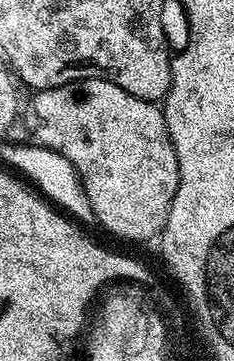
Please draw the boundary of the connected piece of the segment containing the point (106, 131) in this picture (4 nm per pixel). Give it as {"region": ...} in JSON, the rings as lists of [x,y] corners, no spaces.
{"region":[[[83,78],[80,82],[71,82],[65,86],[55,86],[49,90],[37,90],[31,95],[32,103],[27,103],[26,114],[32,117],[31,136],[39,145],[46,149],[53,149],[54,152],[61,153],[69,160],[70,164],[77,170],[81,184],[84,185],[86,196],[89,197],[90,206],[93,208],[93,216],[97,223],[105,226],[112,234],[117,234],[120,238],[129,238],[132,242],[140,242],[143,238],[155,239],[166,224],[166,216],[170,212],[170,204],[174,200],[174,192],[178,192],[178,156],[172,147],[172,141],[166,128],[164,111],[157,103],[147,102],[130,92],[126,92],[118,84],[108,82],[105,78]]]}

